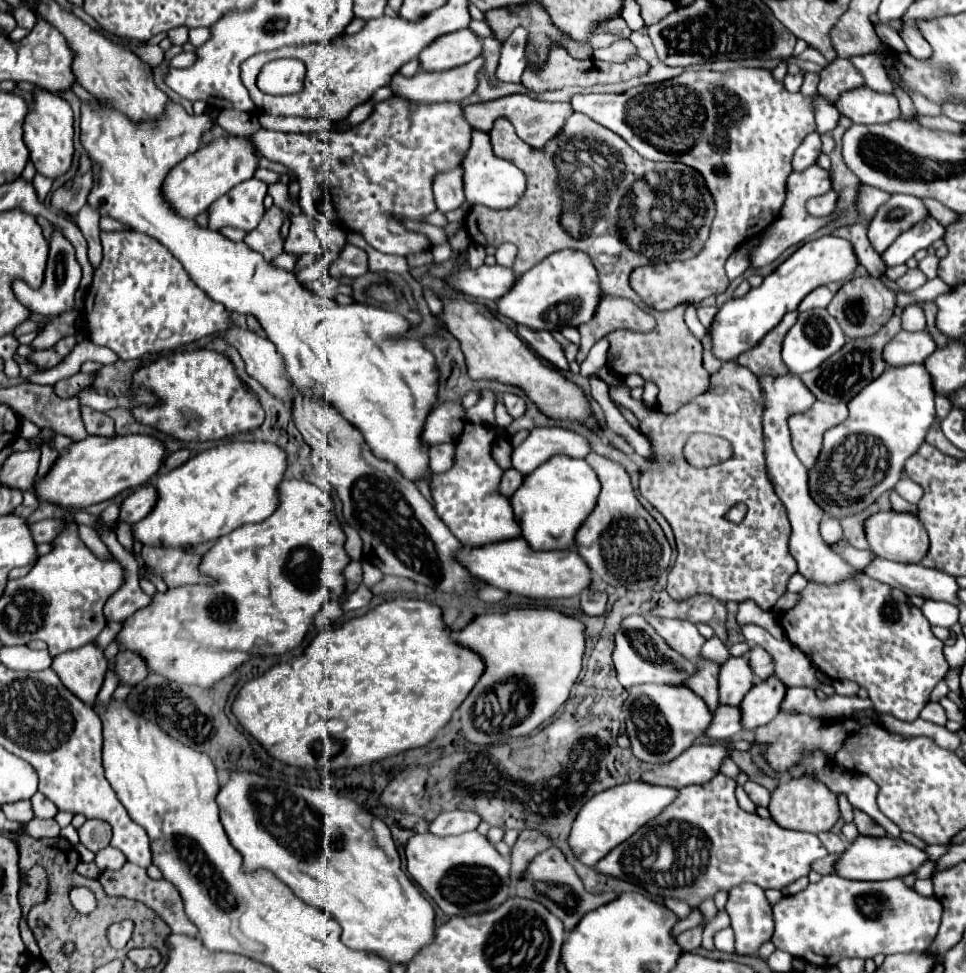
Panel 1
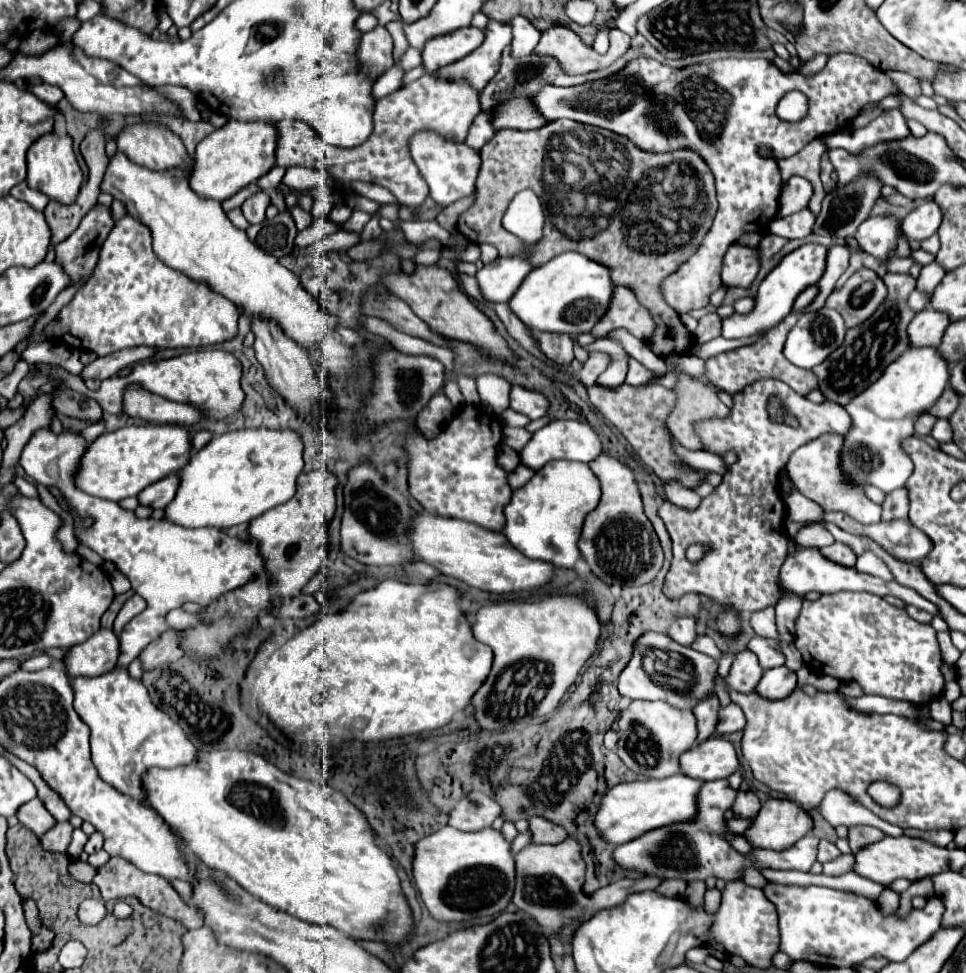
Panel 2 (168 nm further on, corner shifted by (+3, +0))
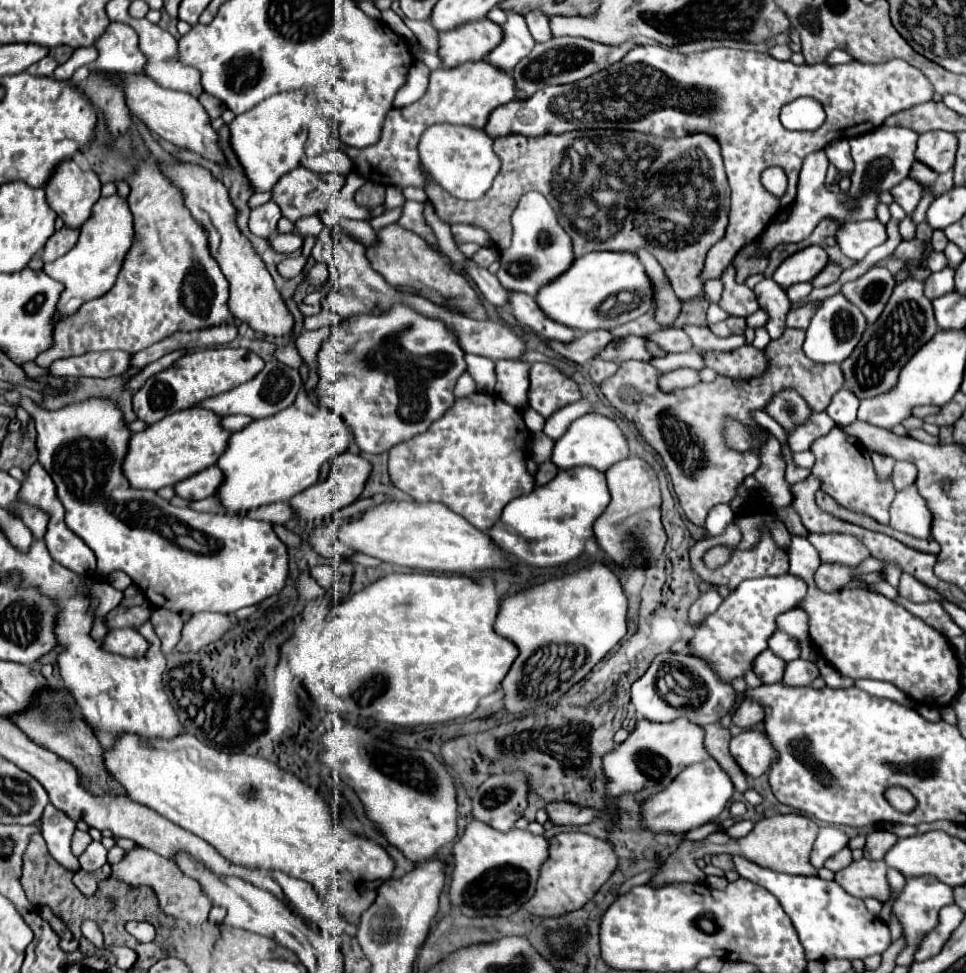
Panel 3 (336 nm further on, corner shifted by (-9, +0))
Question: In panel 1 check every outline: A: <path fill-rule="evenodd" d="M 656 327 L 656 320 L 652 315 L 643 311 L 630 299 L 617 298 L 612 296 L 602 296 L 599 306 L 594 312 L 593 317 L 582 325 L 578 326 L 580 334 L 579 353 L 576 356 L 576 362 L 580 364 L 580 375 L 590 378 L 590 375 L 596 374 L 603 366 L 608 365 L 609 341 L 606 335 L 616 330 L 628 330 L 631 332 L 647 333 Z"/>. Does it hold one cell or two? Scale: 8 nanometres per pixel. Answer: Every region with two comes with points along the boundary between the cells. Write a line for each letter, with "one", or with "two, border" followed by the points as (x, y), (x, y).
A: two, border (605, 338), (601, 337), (594, 343), (580, 364)

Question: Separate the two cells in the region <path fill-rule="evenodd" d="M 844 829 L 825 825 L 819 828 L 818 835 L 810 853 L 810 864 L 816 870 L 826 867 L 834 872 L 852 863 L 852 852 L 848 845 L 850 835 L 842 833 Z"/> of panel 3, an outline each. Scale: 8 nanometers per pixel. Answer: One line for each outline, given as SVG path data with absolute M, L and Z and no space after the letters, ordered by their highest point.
M825 825L819 828L818 835L810 853L810 864L820 870L826 860L848 845L850 835L842 833L844 829L837 826Z
M844 846L841 851L838 851L838 853L835 853L832 855L832 857L826 860L823 867L828 868L829 871L836 874L836 871L842 869L843 867L847 867L847 865L850 865L850 863L853 861L852 859L850 847Z

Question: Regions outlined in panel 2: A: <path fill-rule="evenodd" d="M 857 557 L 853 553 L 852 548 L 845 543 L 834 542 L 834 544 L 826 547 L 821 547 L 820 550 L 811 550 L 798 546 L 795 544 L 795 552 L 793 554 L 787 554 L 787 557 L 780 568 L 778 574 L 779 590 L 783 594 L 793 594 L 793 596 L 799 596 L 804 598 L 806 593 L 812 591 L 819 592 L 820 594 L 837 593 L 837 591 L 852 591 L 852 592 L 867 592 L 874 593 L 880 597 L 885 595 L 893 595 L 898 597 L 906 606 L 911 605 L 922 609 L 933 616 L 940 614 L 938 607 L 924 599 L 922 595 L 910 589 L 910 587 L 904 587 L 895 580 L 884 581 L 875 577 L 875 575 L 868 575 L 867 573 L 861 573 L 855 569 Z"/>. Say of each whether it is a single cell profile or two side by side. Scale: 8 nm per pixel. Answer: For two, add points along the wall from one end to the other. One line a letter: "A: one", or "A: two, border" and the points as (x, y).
A: two, border (819, 550), (825, 558), (839, 565), (854, 568)

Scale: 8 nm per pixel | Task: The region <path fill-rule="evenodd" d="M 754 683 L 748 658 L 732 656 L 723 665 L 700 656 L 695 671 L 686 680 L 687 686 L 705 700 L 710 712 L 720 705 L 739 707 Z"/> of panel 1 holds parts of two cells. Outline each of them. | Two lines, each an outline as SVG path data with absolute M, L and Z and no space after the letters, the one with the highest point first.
M700 656L695 671L686 680L689 688L697 693L708 704L710 712L720 706L718 702L718 676L721 665Z
M729 656L720 667L718 702L720 705L739 707L754 683L755 676L749 666L748 658Z

